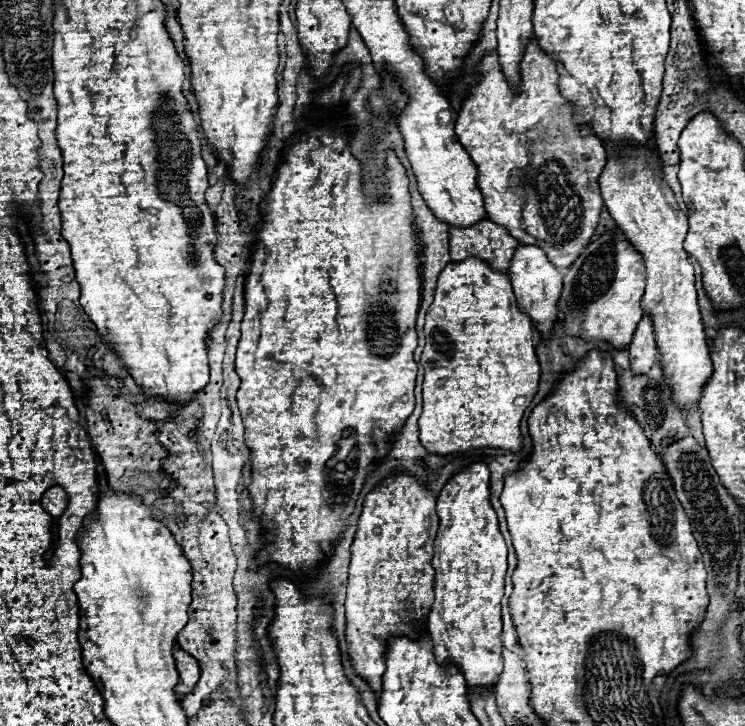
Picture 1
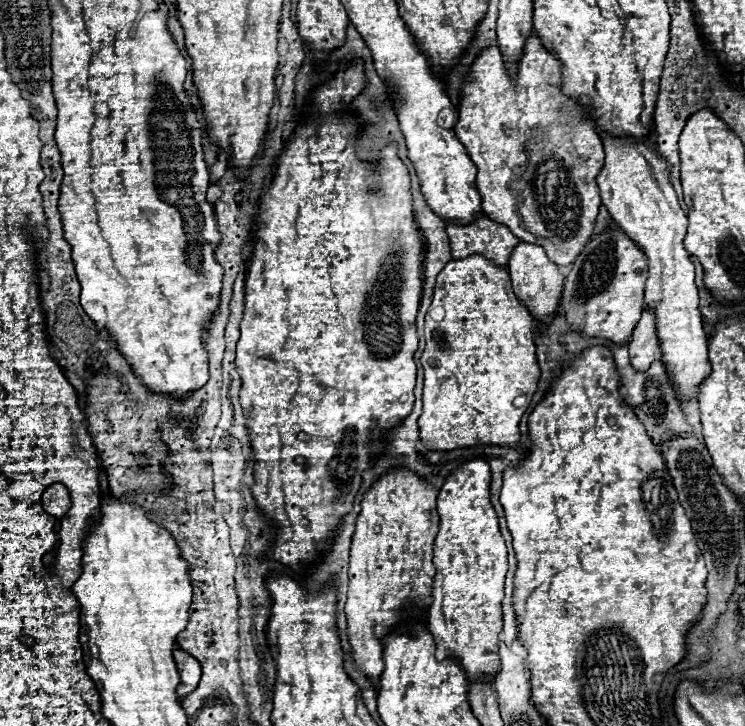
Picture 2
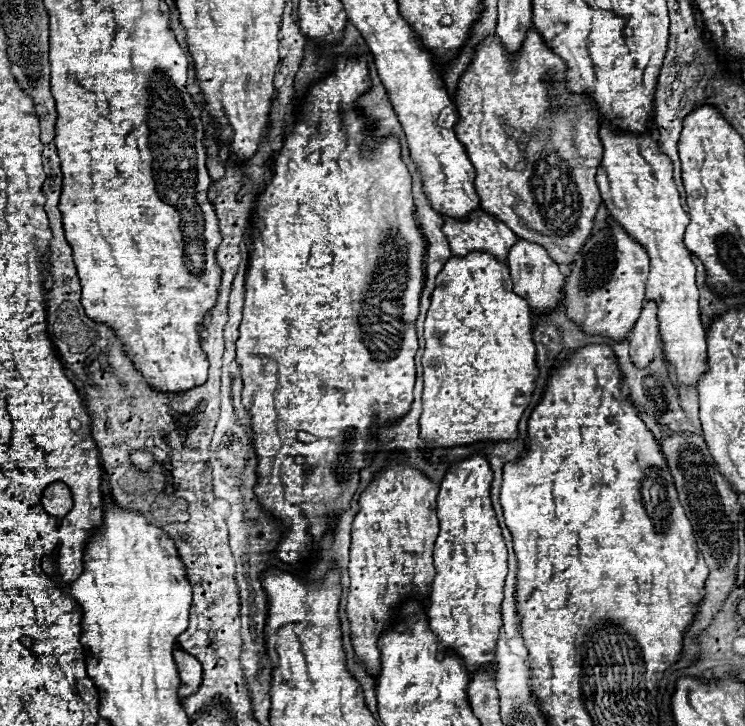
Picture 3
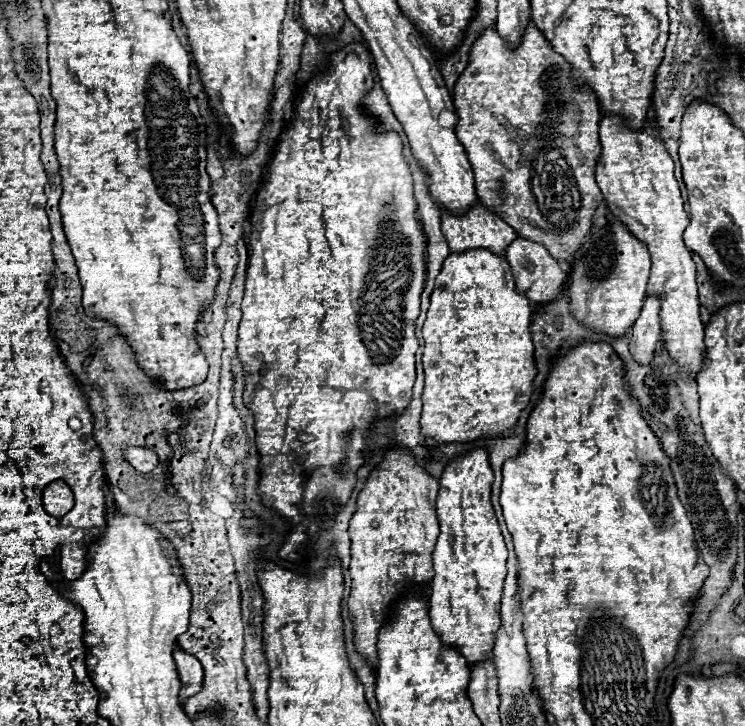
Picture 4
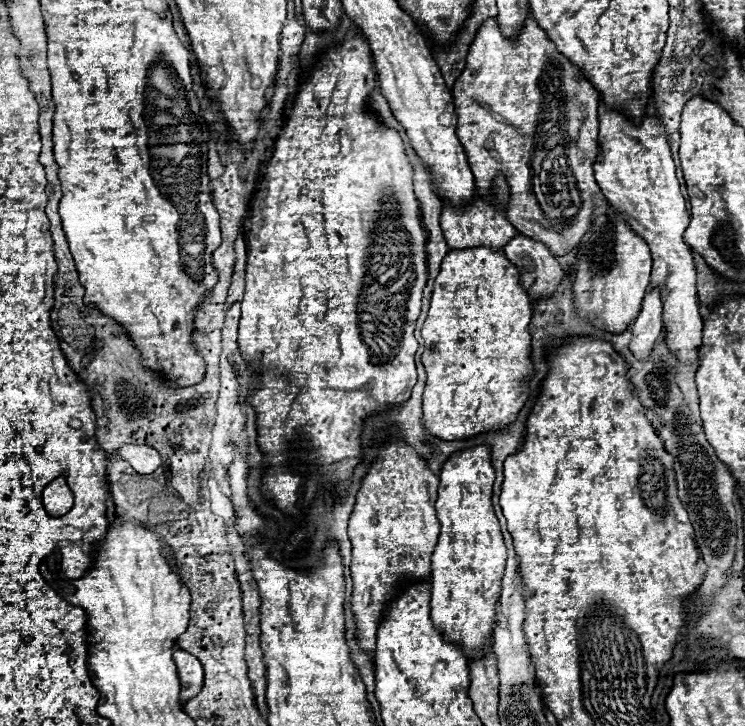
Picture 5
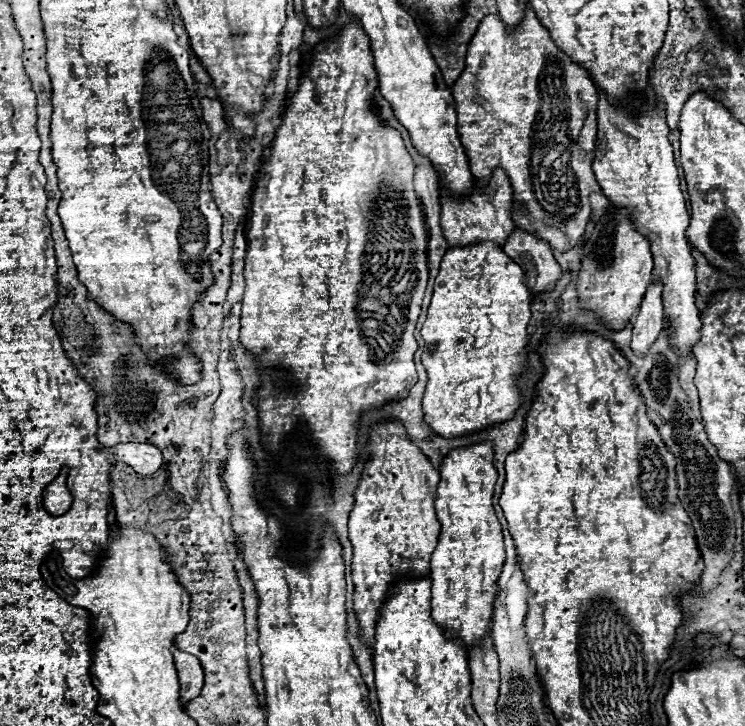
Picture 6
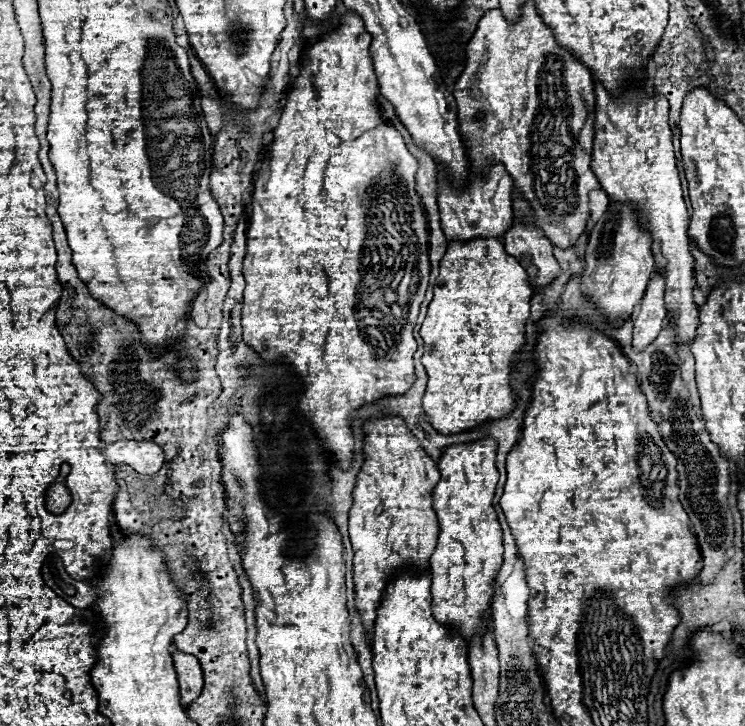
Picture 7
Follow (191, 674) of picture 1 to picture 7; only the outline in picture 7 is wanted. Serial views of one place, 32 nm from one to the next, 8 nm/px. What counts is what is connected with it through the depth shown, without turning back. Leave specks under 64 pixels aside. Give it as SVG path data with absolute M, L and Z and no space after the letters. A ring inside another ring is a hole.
M174 652L174 666L178 672L178 682L180 682L180 702L182 706L190 704L194 698L198 698L198 694L202 692L202 668L198 658L184 654L184 652Z

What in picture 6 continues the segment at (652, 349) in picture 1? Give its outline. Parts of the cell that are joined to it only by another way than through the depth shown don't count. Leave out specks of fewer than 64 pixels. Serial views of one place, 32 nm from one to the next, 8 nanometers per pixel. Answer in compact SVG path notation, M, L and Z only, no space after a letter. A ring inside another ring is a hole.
M650 284L644 300L640 304L640 314L634 320L630 348L634 354L646 354L658 334L664 328L664 308L662 308L662 284Z

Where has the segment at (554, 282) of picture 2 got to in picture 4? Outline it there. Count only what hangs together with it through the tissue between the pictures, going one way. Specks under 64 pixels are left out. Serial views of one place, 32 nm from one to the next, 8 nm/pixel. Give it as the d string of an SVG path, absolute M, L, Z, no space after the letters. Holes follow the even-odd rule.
M516 238L506 250L506 260L510 262L510 266L514 270L514 280L516 280L518 292L526 294L532 308L540 308L540 306L556 300L558 290L566 280L566 274L564 272L560 274L558 262L548 254L548 250L542 244L536 244L536 242L524 240L524 238Z

